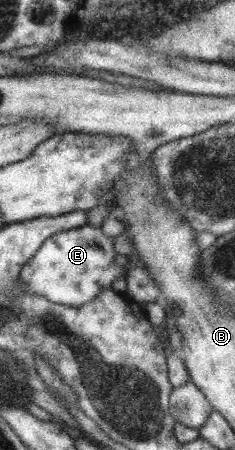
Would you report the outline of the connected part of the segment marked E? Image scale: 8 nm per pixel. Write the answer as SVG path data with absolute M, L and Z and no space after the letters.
M87 223L49 236L33 257L21 266L18 280L23 292L32 292L49 302L77 309L93 300L102 290L111 288L115 278L125 278L125 265L114 263L117 256L113 239L104 236L99 227L94 228Z

